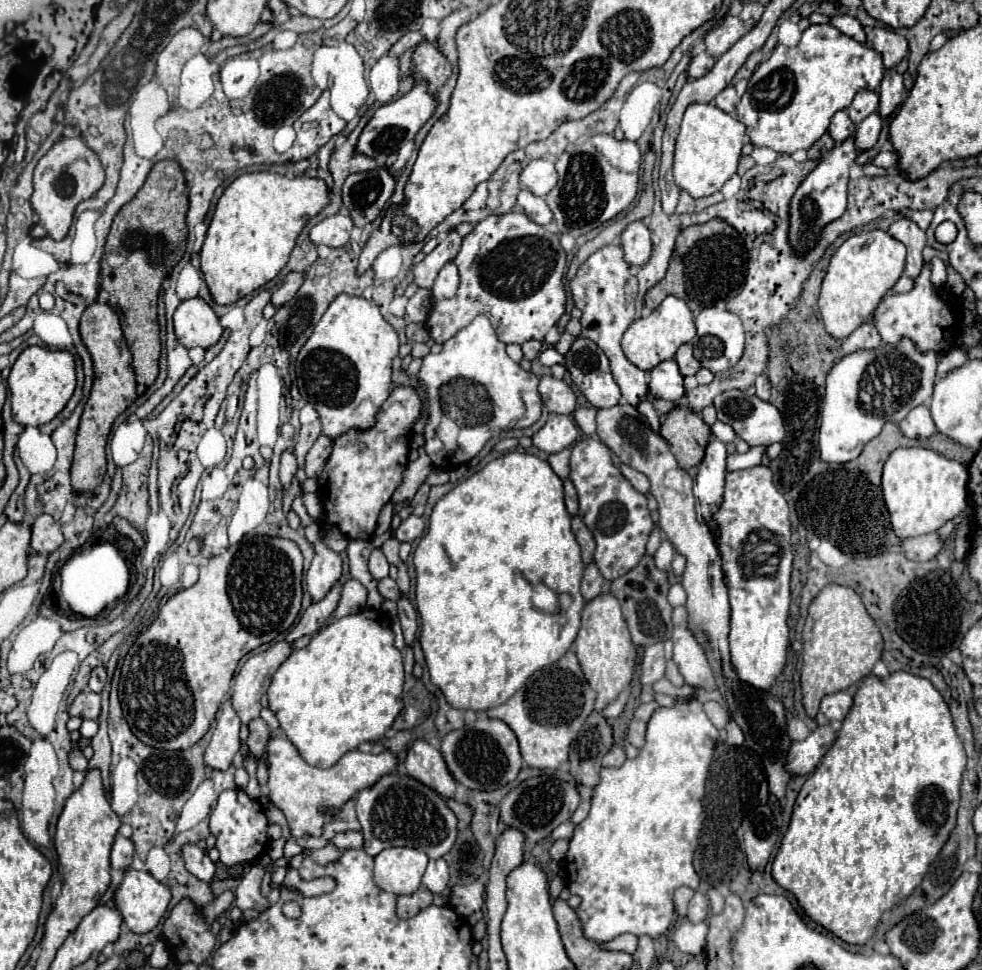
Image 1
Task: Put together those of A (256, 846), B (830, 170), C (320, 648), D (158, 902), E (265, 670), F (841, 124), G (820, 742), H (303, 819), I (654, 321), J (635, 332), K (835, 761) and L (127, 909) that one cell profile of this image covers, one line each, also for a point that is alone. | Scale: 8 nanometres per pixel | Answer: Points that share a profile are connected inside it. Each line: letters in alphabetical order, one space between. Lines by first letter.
A
B
C
D L
E
F
G
H
I J
K

